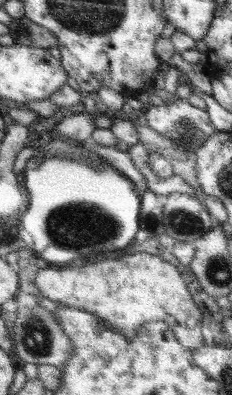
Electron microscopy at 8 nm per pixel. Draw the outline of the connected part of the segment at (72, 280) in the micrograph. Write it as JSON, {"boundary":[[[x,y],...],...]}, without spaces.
{"boundary":[[[134,253],[84,267],[48,267],[35,279],[40,294],[61,306],[80,308],[100,316],[108,327],[130,339],[150,320],[164,320],[178,341],[190,350],[200,348],[200,311],[192,301],[176,266],[158,255]]]}

